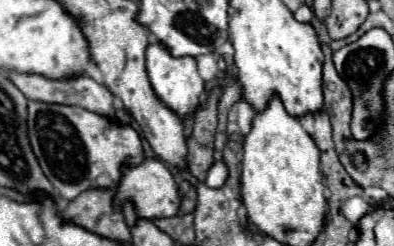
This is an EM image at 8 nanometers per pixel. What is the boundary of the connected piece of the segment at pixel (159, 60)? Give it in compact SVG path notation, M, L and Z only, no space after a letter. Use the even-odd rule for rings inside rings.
M153 42L147 46L147 72L161 102L177 114L185 116L187 112L193 112L199 106L199 96L205 90L205 82L197 72L197 62L193 56L175 58L171 56L171 52L167 52L167 46L163 42Z

